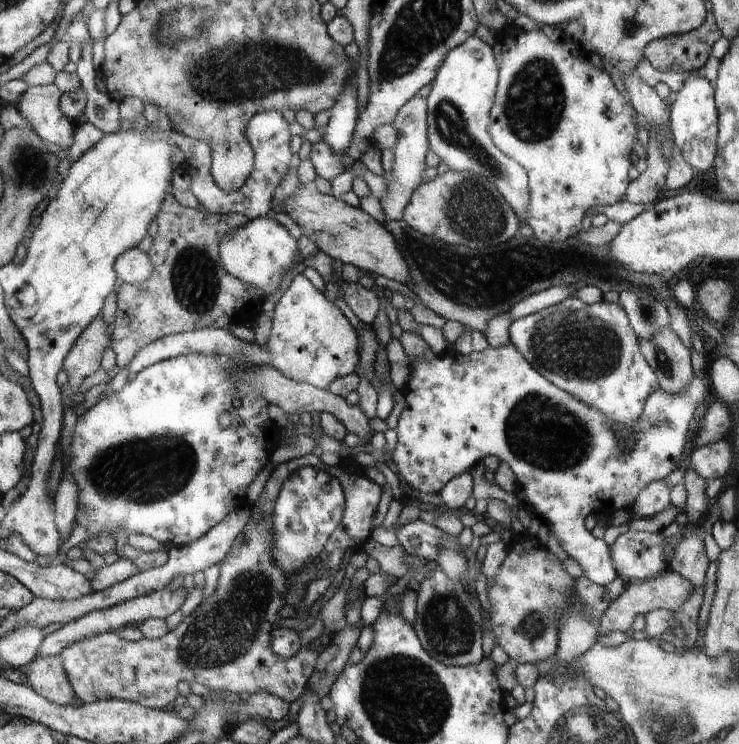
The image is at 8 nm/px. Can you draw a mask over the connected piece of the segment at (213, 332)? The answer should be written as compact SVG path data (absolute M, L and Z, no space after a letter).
M297 275L290 282L288 290L282 294L270 315L272 328L264 346L243 341L226 329L204 327L195 331L166 335L142 347L134 360L129 362L129 372L138 374L143 368L157 362L202 352L224 354L228 358L242 358L252 365L272 366L290 380L328 390L328 386L336 378L348 376L356 370L360 360L360 342L356 330L334 306L334 302L326 294L318 291L304 275Z

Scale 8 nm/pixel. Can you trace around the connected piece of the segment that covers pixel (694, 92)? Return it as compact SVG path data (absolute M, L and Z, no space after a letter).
M700 72L686 75L682 88L676 93L676 100L669 105L669 127L672 132L673 144L678 146L680 154L686 162L699 174L710 170L716 158L716 132L718 132L718 112L714 104L714 90L708 79Z

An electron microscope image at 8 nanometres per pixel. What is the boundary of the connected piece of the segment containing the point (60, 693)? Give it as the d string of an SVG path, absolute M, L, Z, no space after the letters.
M60 654L44 658L39 656L25 670L32 688L44 698L60 705L69 705L76 698L77 692L72 684L72 678Z

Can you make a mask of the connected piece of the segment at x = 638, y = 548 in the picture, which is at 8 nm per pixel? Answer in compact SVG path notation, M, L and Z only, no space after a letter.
M632 529L620 534L609 546L618 576L628 583L648 582L670 570L664 558L663 534L663 530L651 533Z

